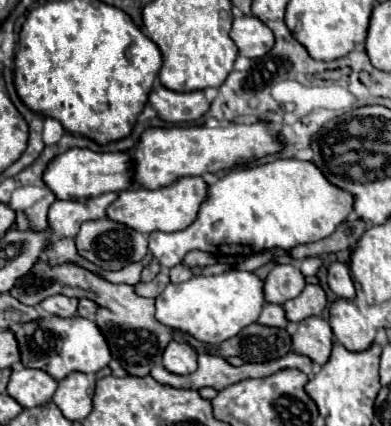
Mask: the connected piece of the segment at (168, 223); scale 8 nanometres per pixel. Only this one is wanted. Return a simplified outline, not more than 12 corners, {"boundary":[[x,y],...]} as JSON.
{"boundary":[[201,177],[131,187],[107,217],[139,233],[181,231],[207,197]]}

